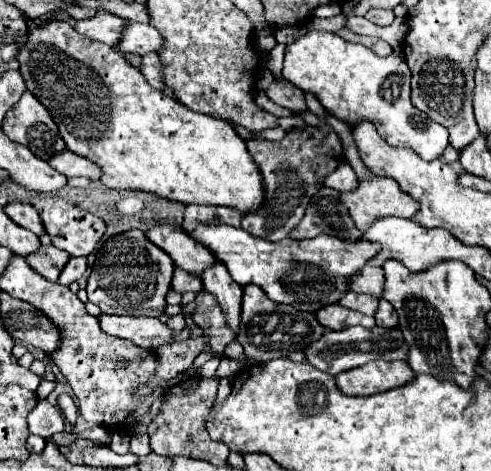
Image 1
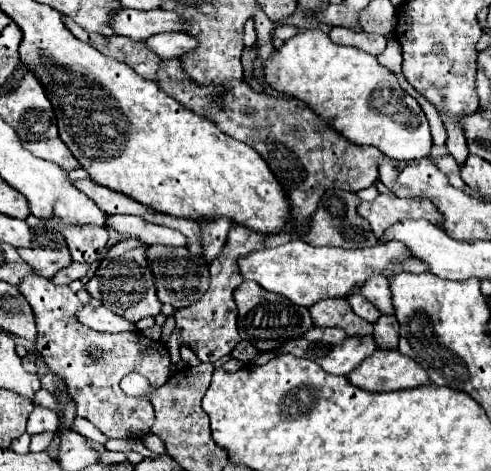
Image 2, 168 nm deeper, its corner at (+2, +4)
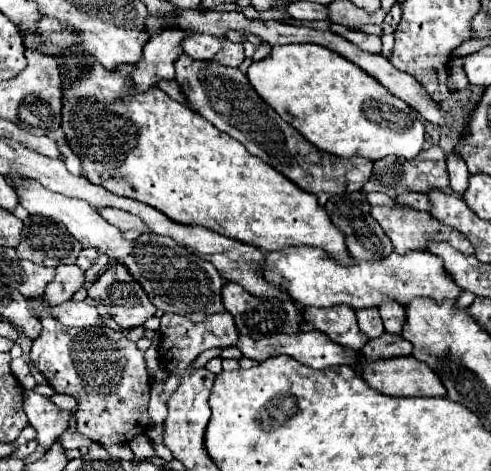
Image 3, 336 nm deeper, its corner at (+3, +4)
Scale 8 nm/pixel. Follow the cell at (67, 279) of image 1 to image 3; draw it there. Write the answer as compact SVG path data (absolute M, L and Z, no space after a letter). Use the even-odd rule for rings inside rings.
M76 264L58 266L54 282L50 282L50 286L46 286L44 300L52 306L68 302L68 300L72 300L74 292L78 288L82 288L82 284L84 284L84 272Z

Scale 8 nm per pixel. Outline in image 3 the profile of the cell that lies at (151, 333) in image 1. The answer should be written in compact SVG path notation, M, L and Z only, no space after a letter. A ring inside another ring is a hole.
M66 302L66 304L58 304L52 306L50 316L56 318L60 324L68 326L68 328L80 328L80 326L96 326L100 320L100 314L94 306L88 306L86 302Z

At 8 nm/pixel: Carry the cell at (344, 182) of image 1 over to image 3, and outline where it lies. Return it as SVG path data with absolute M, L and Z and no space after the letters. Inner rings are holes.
M368 194L368 202L372 206L398 206L398 208L404 208L404 204L398 204L396 200L392 200L386 194Z

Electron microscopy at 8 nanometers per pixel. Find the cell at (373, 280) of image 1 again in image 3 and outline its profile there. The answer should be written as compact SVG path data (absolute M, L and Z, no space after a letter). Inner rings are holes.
M386 302L380 306L380 316L384 320L384 328L390 334L402 334L402 328L406 324L406 310L398 306L396 302Z

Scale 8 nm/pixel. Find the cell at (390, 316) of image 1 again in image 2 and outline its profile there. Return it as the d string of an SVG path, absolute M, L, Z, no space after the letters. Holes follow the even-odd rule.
M381 314L379 322L373 324L373 334L375 340L379 340L381 348L397 348L399 340L399 322L393 314Z

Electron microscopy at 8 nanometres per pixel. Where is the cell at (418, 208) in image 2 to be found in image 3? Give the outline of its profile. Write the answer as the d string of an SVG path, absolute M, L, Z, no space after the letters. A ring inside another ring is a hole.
M374 206L372 208L372 218L376 222L380 222L380 226L384 228L384 232L390 236L394 248L398 254L406 254L412 250L426 250L426 244L432 242L448 242L450 246L454 246L456 250L460 250L462 254L474 254L474 246L464 238L464 234L458 234L458 230L442 226L434 216L430 216L428 212L420 212L414 208L386 208L386 206Z

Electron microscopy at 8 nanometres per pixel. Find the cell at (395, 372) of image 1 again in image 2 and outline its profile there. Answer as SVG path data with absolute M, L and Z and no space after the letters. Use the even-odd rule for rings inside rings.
M377 350L365 358L347 380L369 392L391 392L401 388L417 388L429 382L427 372L411 358L397 350Z

